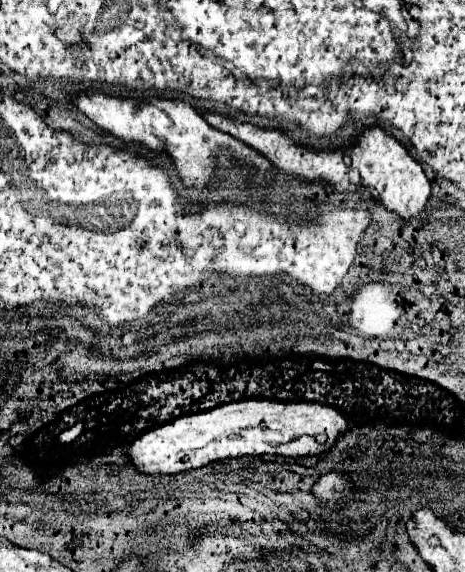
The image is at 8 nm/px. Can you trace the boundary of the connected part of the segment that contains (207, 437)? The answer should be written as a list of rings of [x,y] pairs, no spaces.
[[[238,400],[216,406],[206,412],[186,414],[170,424],[150,430],[130,448],[130,462],[144,474],[176,474],[202,468],[222,458],[242,456],[310,456],[332,448],[340,432],[346,430],[346,418],[324,404],[300,402],[282,404],[272,400]]]

